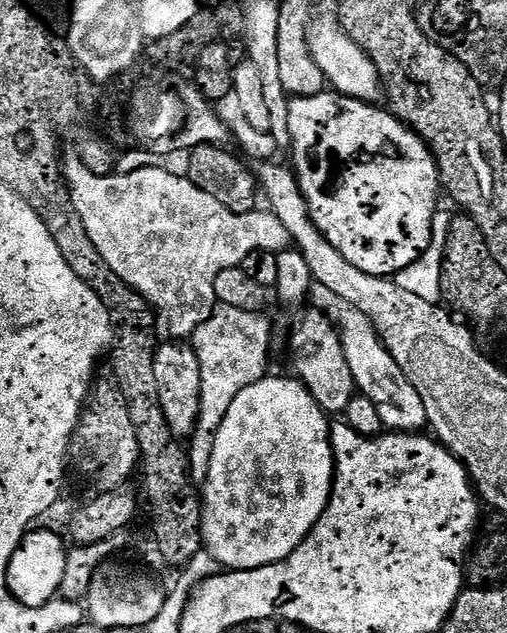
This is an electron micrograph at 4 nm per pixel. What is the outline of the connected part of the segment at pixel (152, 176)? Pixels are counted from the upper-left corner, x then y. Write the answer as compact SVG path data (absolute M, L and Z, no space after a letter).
M78 153L64 157L61 162L61 173L71 194L71 203L81 216L81 224L85 224L85 232L89 232L89 240L93 240L93 248L101 252L105 264L129 288L137 291L151 305L158 321L167 329L166 337L171 340L187 340L192 334L213 316L216 305L215 285L221 272L242 267L245 256L258 250L288 249L292 245L289 232L281 220L273 213L238 214L218 200L213 200L209 192L201 192L191 183L190 178L173 176L158 168L141 167L125 175L114 172L94 174L85 168Z

